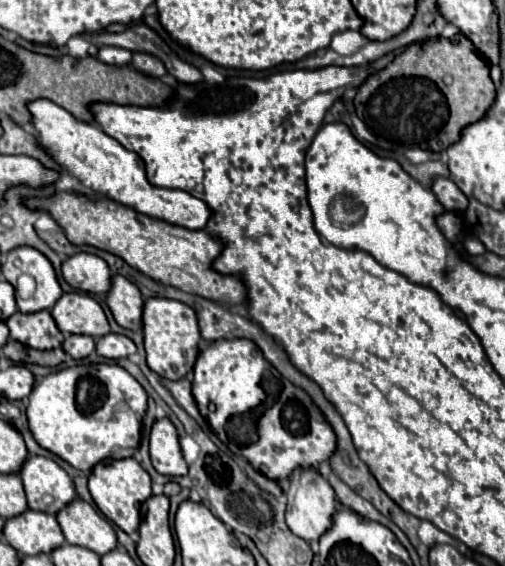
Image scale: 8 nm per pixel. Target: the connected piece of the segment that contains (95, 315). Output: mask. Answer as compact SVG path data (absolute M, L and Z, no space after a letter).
M62 294L52 308L52 316L64 334L90 334L98 338L110 332L104 310L88 294Z

